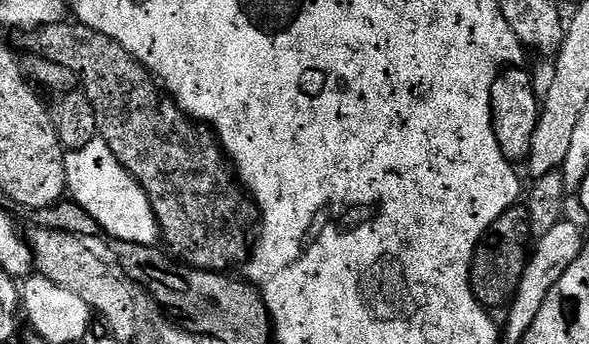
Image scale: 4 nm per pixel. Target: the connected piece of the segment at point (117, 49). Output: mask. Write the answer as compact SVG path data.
M64 21L38 27L36 31L26 32L22 39L24 52L54 61L79 78L81 91L96 111L98 138L109 145L113 157L117 157L121 166L145 189L166 250L178 262L194 267L196 271L227 273L238 263L239 266L246 264L260 222L259 213L255 200L237 182L233 164L210 126L194 123L192 116L177 106L170 94L161 90L155 76L145 70L121 43L105 37L105 33L89 29L84 23Z

